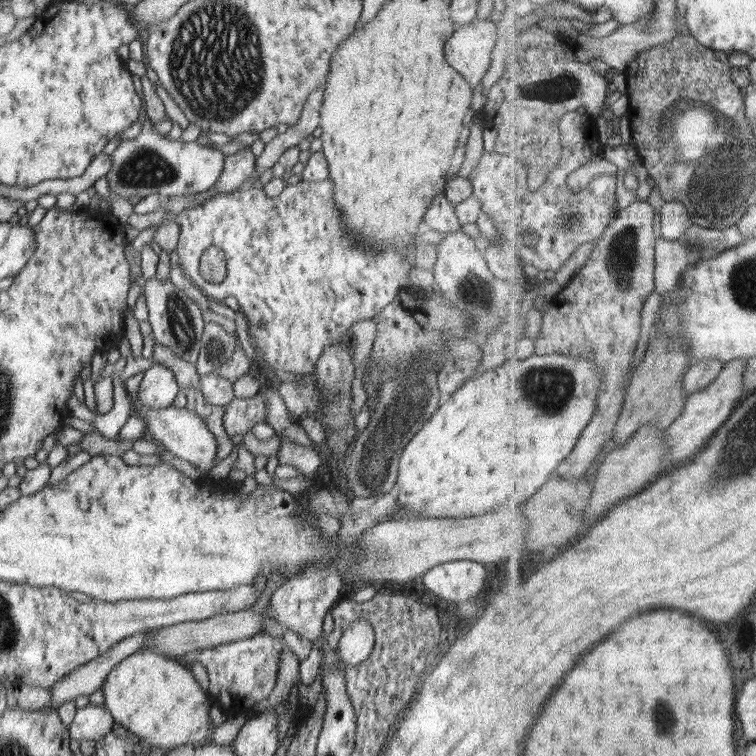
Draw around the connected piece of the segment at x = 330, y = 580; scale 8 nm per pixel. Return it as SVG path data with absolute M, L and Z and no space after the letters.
M334 565L329 567L308 566L301 573L288 579L273 593L268 606L270 607L270 619L303 635L303 638L307 638L314 646L323 634L324 616L327 612L331 612L338 602L342 583L343 578L340 577L339 570Z

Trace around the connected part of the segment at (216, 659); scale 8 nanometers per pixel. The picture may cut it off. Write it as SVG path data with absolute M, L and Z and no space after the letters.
M264 633L245 639L244 641L234 641L221 644L218 647L195 650L189 654L187 659L197 660L206 667L209 674L209 694L211 694L217 707L224 706L224 708L232 710L232 706L234 708L241 706L242 710L244 710L244 708L250 708L256 702L260 702L263 698L270 696L270 692L272 692L277 683L279 656L284 646L283 638L276 639L268 633Z

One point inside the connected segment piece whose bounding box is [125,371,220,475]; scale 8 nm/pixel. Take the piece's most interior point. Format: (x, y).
(178, 430)

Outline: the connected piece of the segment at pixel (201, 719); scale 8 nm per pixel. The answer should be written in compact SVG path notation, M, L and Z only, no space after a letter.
M138 651L119 662L103 682L104 705L112 713L113 719L126 730L141 737L150 745L174 749L186 744L210 742L210 744L230 746L237 737L239 730L247 721L246 714L227 718L220 726L209 722L210 714L216 707L208 707L207 694L201 689L186 660L167 657L154 651Z

